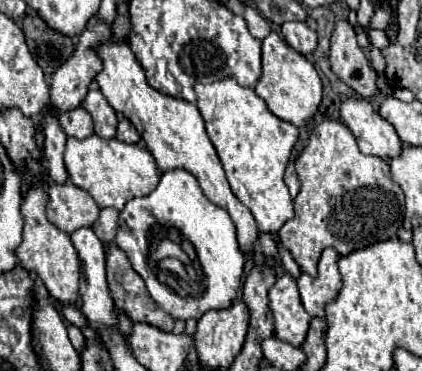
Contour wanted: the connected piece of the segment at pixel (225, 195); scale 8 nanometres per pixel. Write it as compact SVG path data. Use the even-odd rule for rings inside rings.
M105 41L105 45L101 45L101 49L97 49L97 53L101 53L101 61L103 61L103 71L95 77L101 87L101 93L107 97L109 105L117 113L123 113L123 117L127 117L135 125L135 129L141 133L141 137L147 145L147 151L153 155L153 159L157 163L157 169L161 173L171 171L171 169L185 169L187 173L191 173L199 181L203 195L211 203L223 207L231 215L231 219L237 227L239 247L245 255L251 255L255 251L255 241L259 239L261 233L257 229L257 223L255 223L251 211L233 195L233 191L225 179L223 165L217 157L217 151L215 151L209 135L205 133L205 123L203 123L199 109L193 103L187 103L177 97L169 97L169 95L159 93L153 87L149 87L149 83L145 79L145 71L137 63L137 59L133 59L133 53L127 43Z

